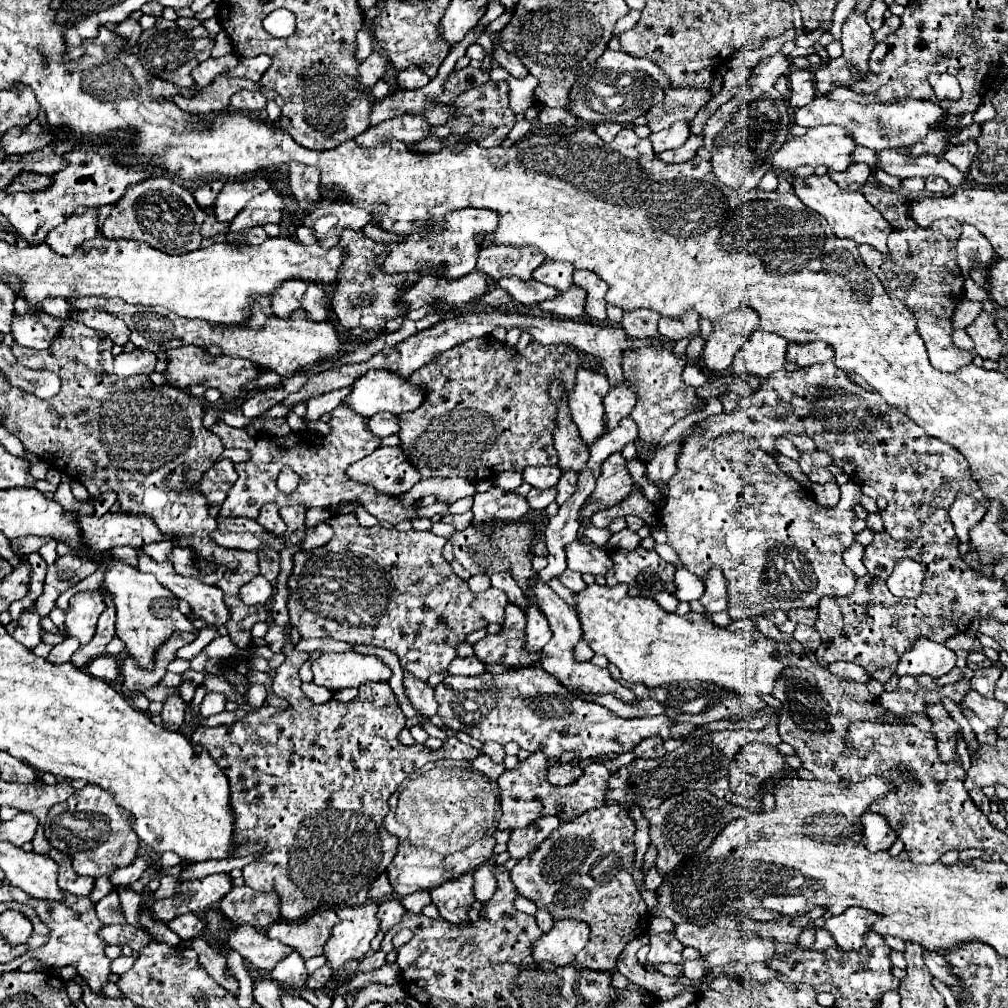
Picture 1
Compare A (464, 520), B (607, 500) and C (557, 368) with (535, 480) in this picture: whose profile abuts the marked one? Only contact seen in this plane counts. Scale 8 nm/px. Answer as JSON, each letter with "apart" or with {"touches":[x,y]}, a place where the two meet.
{"A":"apart","B":"apart","C":{"touches":[538,465]}}

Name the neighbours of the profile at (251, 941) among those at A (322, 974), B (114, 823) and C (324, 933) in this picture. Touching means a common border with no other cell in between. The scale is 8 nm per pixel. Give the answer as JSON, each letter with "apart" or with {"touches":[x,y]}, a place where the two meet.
{"A":"apart","B":"apart","C":{"touches":[280,942]}}

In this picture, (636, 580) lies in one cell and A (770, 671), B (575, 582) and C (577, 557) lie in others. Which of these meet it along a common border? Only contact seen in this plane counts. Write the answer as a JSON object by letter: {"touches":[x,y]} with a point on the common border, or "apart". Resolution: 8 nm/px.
{"A":{"touches":[641,595]},"B":"apart","C":{"touches":[611,561]}}

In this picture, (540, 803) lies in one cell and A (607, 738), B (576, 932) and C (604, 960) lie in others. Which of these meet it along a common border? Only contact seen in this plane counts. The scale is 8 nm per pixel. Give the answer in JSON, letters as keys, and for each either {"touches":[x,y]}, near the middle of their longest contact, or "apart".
{"A":{"touches":[542,752]},"B":"apart","C":{"touches":[582,813]}}

